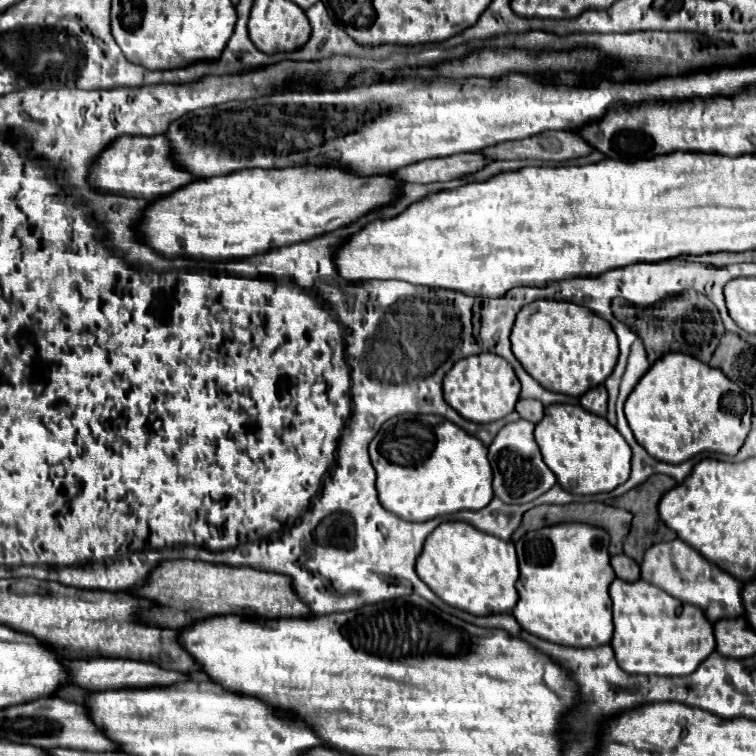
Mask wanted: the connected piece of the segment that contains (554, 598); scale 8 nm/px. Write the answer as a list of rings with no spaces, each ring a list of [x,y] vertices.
[[[558,523],[536,529],[518,539],[516,551],[520,561],[520,579],[516,583],[516,589],[520,593],[520,601],[514,607],[512,615],[516,617],[520,627],[534,633],[536,637],[570,647],[598,647],[610,643],[614,625],[608,587],[616,579],[616,573],[610,565],[608,545],[610,545],[608,533],[600,527],[586,523]]]

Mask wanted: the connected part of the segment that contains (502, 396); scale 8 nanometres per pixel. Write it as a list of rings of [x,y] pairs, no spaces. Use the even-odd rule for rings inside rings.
[[[480,353],[466,357],[446,373],[444,377],[444,399],[464,419],[474,423],[492,423],[514,411],[520,395],[520,381],[512,365],[496,353]]]

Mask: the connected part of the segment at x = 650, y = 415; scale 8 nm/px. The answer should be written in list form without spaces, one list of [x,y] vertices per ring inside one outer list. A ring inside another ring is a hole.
[[[668,353],[638,381],[624,413],[636,441],[654,459],[676,465],[698,453],[736,455],[750,431],[752,401],[722,371],[700,363],[692,355]]]

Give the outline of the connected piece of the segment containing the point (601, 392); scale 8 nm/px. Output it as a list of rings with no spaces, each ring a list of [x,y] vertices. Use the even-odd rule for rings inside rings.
[[[600,385],[600,387],[592,387],[590,391],[586,391],[582,397],[580,397],[580,405],[596,415],[602,415],[606,417],[606,405],[608,405],[608,393],[606,393],[606,387]]]

